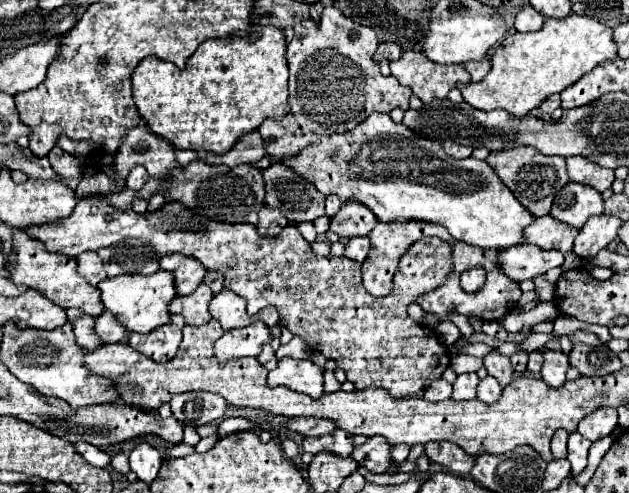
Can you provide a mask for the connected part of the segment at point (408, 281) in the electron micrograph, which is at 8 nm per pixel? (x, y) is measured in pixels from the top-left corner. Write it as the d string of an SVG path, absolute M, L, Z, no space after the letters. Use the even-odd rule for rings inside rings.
M84 198L78 200L74 212L64 218L64 222L52 222L52 226L32 226L32 230L26 230L26 234L44 242L46 250L64 256L80 256L88 250L108 248L124 238L140 238L144 242L150 242L160 252L160 256L172 252L192 256L200 260L208 270L218 270L224 274L224 288L234 290L248 302L248 314L256 314L260 308L274 306L280 314L282 326L286 326L294 336L300 336L312 350L318 350L328 360L334 360L336 366L346 372L346 378L360 390L376 386L388 390L394 398L416 396L420 390L426 390L434 380L442 378L442 372L450 364L446 346L440 344L432 328L420 326L406 314L408 304L414 302L422 292L434 290L444 280L448 280L448 274L452 270L452 250L448 242L442 242L440 238L418 240L400 260L398 272L394 276L396 292L388 294L386 298L374 298L362 286L358 262L350 258L324 258L314 254L296 226L286 226L276 238L260 238L252 224L224 224L206 220L186 210L178 202L166 202L162 210L146 212L140 216L134 210L116 210L114 206L98 198Z

